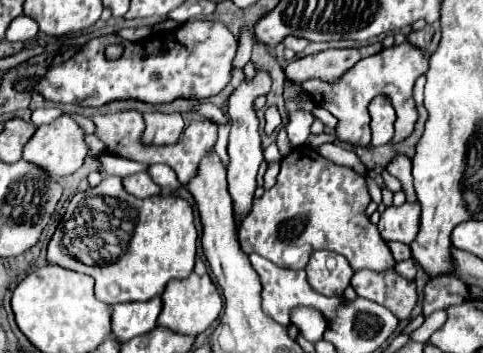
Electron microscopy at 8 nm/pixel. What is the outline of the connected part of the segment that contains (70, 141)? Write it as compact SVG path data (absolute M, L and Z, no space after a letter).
M61 115L57 121L37 127L37 131L33 133L33 137L27 141L23 149L23 161L29 161L39 169L45 169L49 177L59 181L61 177L75 173L83 165L87 153L89 149L83 141L83 129L73 119L69 119L69 115Z

